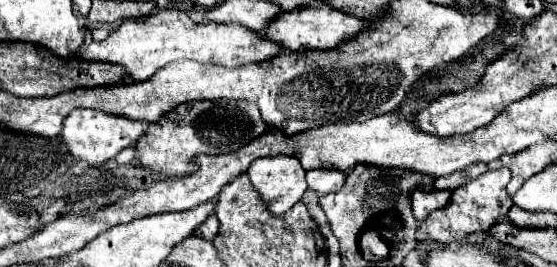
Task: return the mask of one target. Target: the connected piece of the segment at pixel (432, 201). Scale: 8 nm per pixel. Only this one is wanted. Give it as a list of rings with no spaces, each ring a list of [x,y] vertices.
[[[416,189],[412,195],[412,209],[418,223],[422,223],[430,211],[442,209],[450,201],[450,191],[420,191]]]

